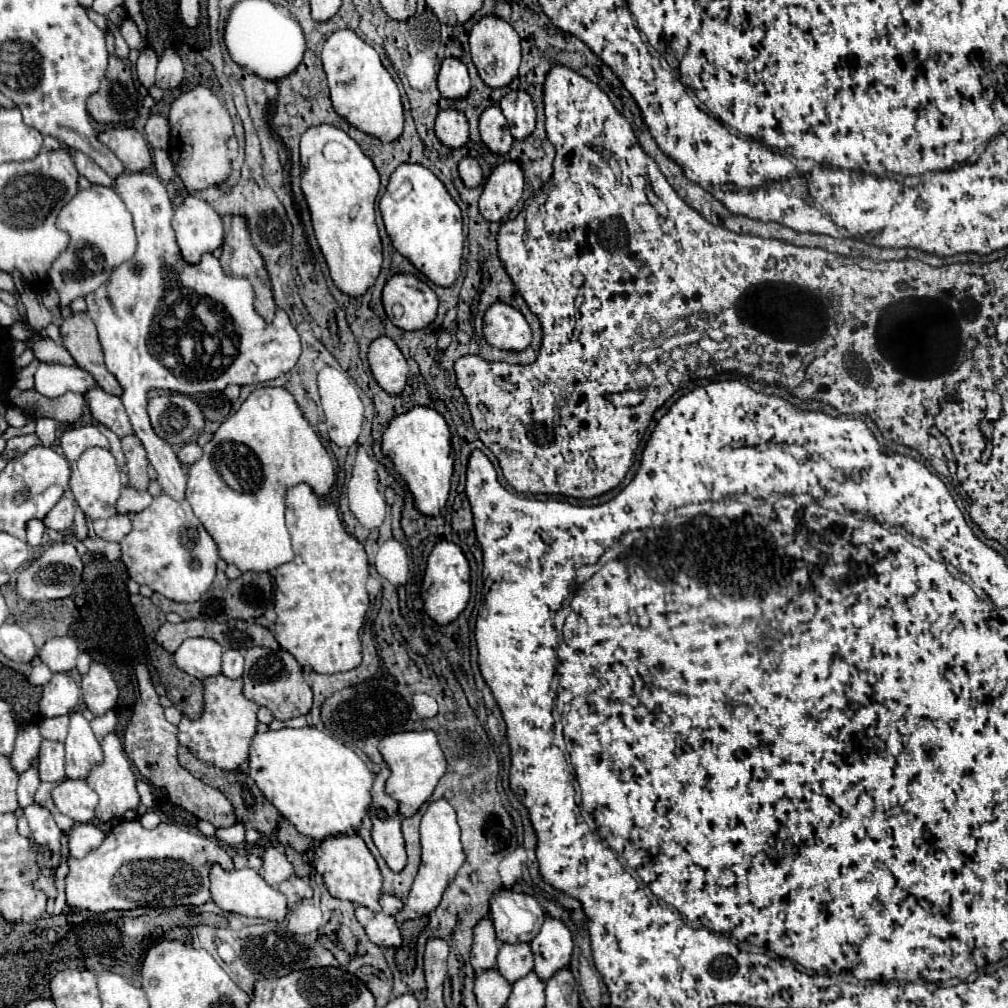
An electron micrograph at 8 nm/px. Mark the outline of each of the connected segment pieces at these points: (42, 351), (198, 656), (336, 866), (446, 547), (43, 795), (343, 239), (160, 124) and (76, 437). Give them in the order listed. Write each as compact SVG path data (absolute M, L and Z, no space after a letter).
M37 337L29 343L29 347L33 349L35 357L39 361L45 361L45 363L61 363L61 365L75 365L73 357L67 353L65 347L57 345L55 341L51 339L43 339L43 337Z
M191 637L181 643L175 651L175 663L181 671L207 679L213 675L221 675L221 655L223 647L209 637Z
M339 835L325 839L313 857L313 865L317 873L323 877L327 891L337 899L347 899L355 905L363 905L371 911L379 911L379 897L381 897L381 873L377 869L377 861L367 849L365 841L359 835Z
M451 541L437 543L427 559L427 569L425 569L425 577L421 585L421 599L425 603L427 615L439 625L447 625L455 621L469 603L469 597L471 597L469 579L471 579L471 567L461 547Z
M41 783L41 787L39 787L37 793L35 793L35 803L47 807L51 813L57 813L57 807L55 807L55 803L53 803L53 799L51 799L51 791L53 791L55 785L57 785L57 783Z
M335 125L311 127L301 137L301 189L333 283L345 295L363 295L375 283L383 263L381 237L375 223L379 173L373 161L343 129Z
M151 115L147 125L147 143L155 149L167 149L169 147L169 121L163 115Z
M81 425L67 429L61 437L61 449L69 461L75 461L87 447L107 447L107 437L97 429L97 425Z

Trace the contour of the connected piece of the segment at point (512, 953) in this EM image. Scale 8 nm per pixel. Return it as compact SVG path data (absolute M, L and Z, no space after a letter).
M503 943L497 955L497 969L509 983L515 983L533 971L533 953L529 943Z

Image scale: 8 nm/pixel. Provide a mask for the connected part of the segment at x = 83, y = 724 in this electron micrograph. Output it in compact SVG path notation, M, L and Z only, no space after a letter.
M79 713L69 715L69 735L65 739L65 773L69 779L85 779L89 769L101 761L101 745L91 731L91 723Z

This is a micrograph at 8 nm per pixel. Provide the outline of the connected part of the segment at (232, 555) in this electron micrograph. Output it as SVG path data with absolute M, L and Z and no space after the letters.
M263 387L263 389L255 389L247 401L241 405L241 409L231 415L213 435L213 439L203 447L203 457L199 461L195 461L191 467L189 467L189 483L187 483L187 501L191 503L193 507L193 513L199 517L199 521L203 523L203 527L209 531L209 535L215 539L217 547L219 547L219 557L231 565L237 565L241 571L273 571L275 567L283 565L283 563L289 563L293 561L293 547L291 547L291 539L289 539L289 533L287 533L287 525L285 525L285 505L283 505L283 493L287 487L291 485L297 485L297 483L309 483L315 493L319 495L327 495L331 491L331 485L335 481L336 467L334 461L331 461L329 457L330 453L327 453L327 449L321 445L319 441L319 435L315 433L315 429L303 419L293 395L289 391L285 391L283 387Z

